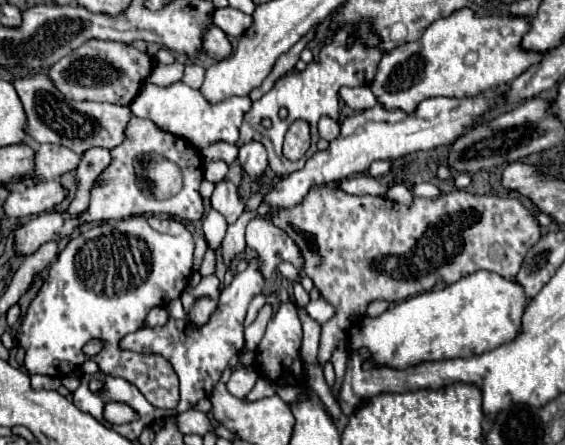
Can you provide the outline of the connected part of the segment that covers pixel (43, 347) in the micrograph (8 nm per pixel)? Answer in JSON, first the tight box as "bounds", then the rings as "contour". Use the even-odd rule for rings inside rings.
{"bounds":[16,217,194,409],"contour":[[[128,217],[128,219],[108,221],[108,223],[96,225],[96,227],[88,229],[88,231],[82,231],[82,233],[76,235],[74,239],[70,239],[68,245],[66,245],[64,249],[60,249],[56,261],[50,265],[50,269],[48,269],[48,277],[44,279],[44,283],[42,283],[42,287],[38,289],[36,297],[32,299],[32,303],[28,305],[26,317],[24,317],[24,321],[20,323],[20,327],[18,327],[18,331],[16,331],[18,347],[22,347],[22,349],[26,351],[24,367],[28,369],[28,373],[30,373],[30,375],[32,375],[32,373],[40,373],[40,375],[62,377],[62,373],[68,375],[72,369],[76,369],[78,365],[82,365],[86,359],[94,359],[94,361],[100,365],[100,371],[102,371],[102,373],[118,375],[118,377],[124,377],[126,381],[134,383],[134,385],[140,389],[140,393],[142,393],[142,395],[144,395],[144,397],[146,397],[154,407],[160,407],[160,409],[174,409],[174,407],[178,405],[178,397],[180,397],[180,393],[178,393],[178,377],[176,377],[174,369],[172,369],[170,365],[164,365],[164,371],[152,371],[152,369],[154,369],[152,365],[136,365],[136,363],[130,363],[130,355],[124,353],[124,351],[120,351],[118,341],[120,341],[124,335],[136,331],[136,329],[138,329],[138,321],[140,321],[140,325],[142,325],[142,321],[146,319],[146,315],[148,315],[148,311],[150,311],[152,307],[158,307],[158,305],[164,307],[164,305],[170,303],[172,299],[178,299],[178,297],[180,297],[180,293],[184,291],[184,287],[186,287],[186,283],[188,283],[188,277],[190,277],[192,257],[194,257],[194,237],[192,237],[192,233],[184,227],[184,223],[178,221],[178,219],[162,219],[162,221],[156,219],[156,223],[154,223],[150,217]],[[92,339],[98,339],[98,341],[102,341],[104,345],[102,345],[102,351],[100,351],[98,355],[88,357],[88,355],[82,353],[82,347],[84,347],[88,341],[92,341]]]}

